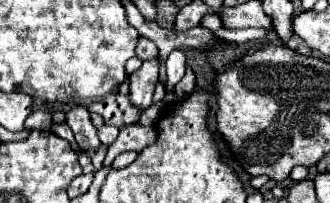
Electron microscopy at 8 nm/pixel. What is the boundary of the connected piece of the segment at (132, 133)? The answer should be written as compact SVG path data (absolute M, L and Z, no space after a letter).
M129 124L119 130L119 138L109 146L105 166L113 162L113 158L125 150L135 150L141 152L143 148L151 146L157 140L157 130L153 126L139 126L139 124Z

